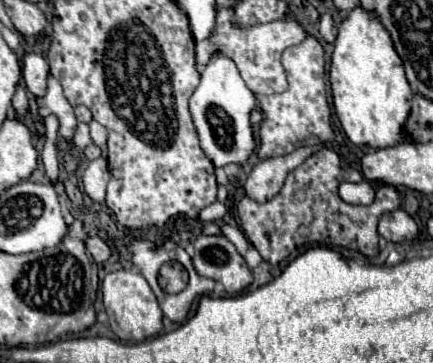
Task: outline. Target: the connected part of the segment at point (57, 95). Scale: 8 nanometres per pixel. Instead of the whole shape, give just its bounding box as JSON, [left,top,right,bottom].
[36,76,78,140]

